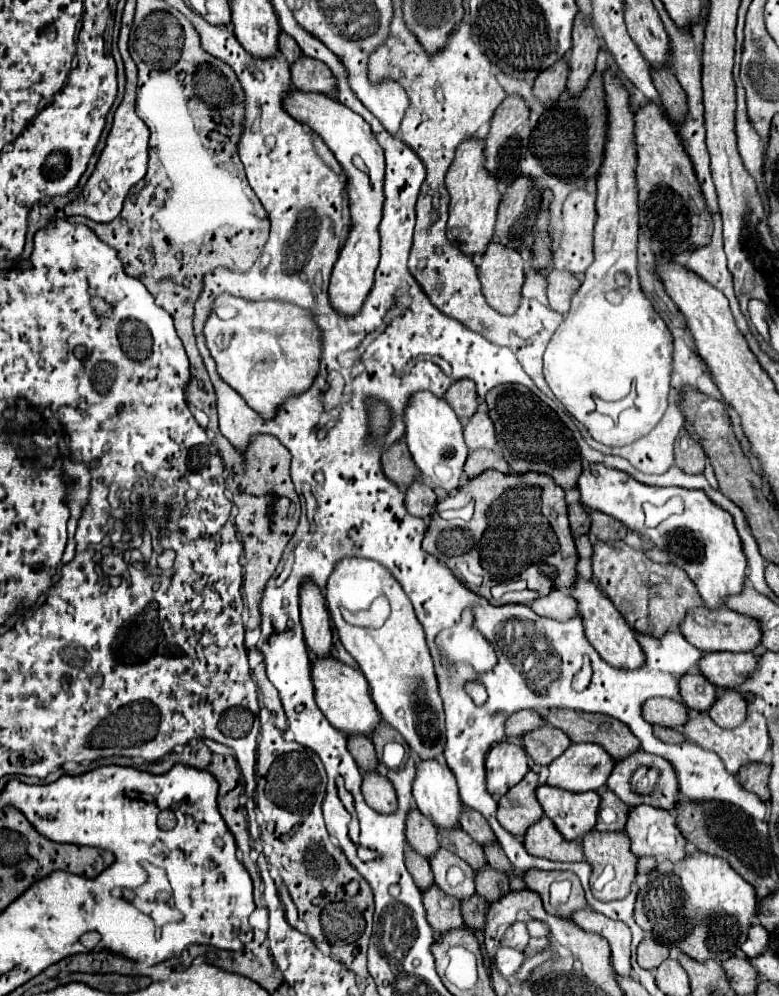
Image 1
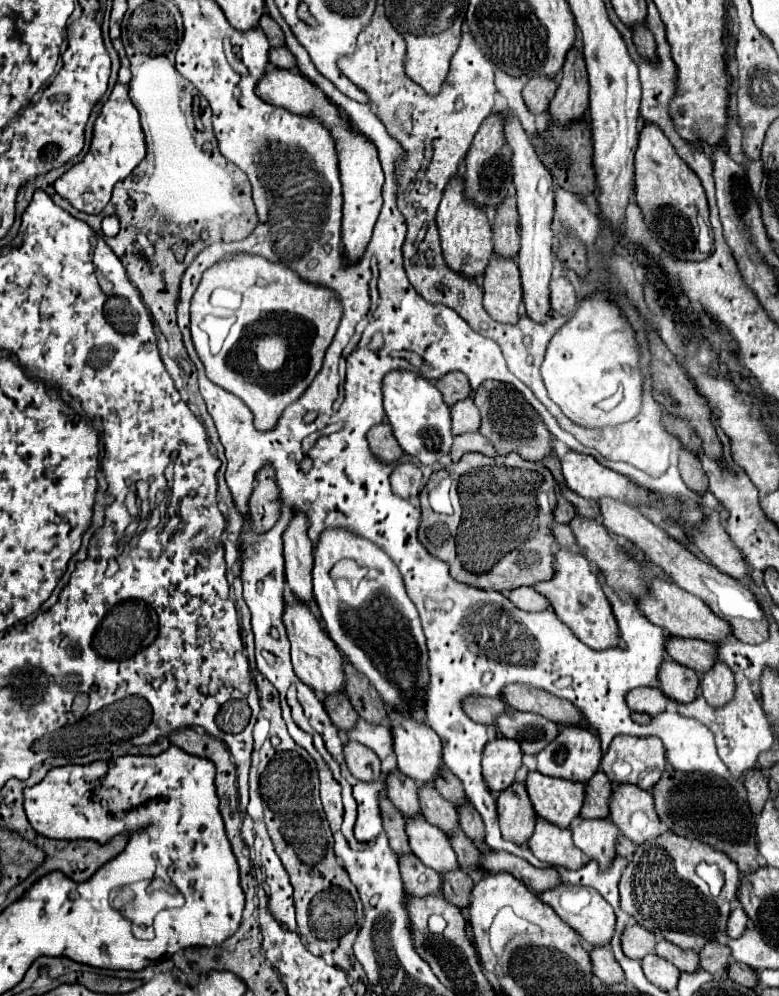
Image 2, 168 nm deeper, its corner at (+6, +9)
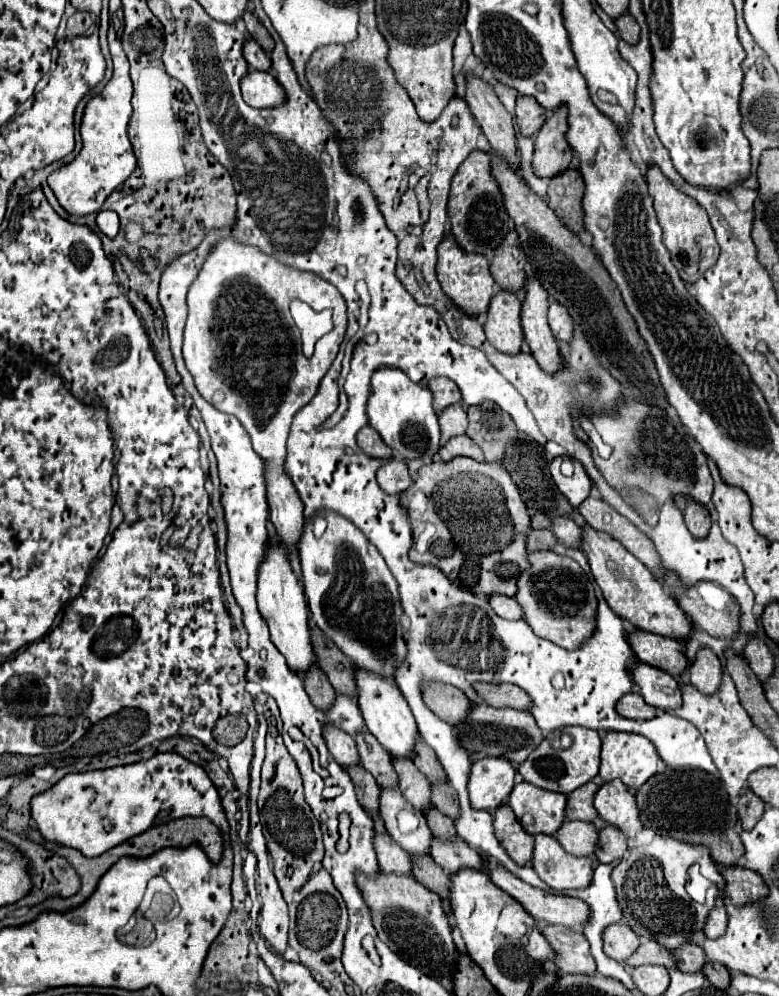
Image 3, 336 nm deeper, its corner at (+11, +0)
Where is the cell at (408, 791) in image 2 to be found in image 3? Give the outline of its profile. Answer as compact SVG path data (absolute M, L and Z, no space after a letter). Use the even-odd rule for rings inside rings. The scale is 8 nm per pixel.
M366 729L356 735L356 747L360 753L360 763L366 771L370 771L380 787L398 787L398 775L392 767L390 753L368 733Z

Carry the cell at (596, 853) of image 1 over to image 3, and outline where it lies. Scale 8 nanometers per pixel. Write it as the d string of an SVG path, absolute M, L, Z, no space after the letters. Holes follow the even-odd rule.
M564 821L562 829L554 833L570 855L588 855L594 857L596 849L596 825L586 821Z

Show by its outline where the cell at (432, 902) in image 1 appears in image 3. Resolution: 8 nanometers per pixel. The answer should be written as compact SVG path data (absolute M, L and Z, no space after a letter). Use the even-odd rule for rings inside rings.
M374 831L374 849L378 857L378 865L386 873L400 873L400 875L412 875L412 861L410 855L392 841L388 833Z

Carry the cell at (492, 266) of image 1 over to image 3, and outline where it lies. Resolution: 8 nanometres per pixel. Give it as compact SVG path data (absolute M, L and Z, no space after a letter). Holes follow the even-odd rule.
M500 291L488 309L488 321L484 333L488 341L502 353L516 355L522 351L522 325L520 325L522 303L516 293Z

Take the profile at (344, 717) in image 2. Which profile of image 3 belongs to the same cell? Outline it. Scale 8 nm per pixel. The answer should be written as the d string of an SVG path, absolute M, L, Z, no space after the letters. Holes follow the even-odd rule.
M318 665L308 669L308 673L304 673L304 689L312 699L312 703L322 711L330 709L330 705L336 699L336 691L332 689L328 677L324 677L324 671Z

